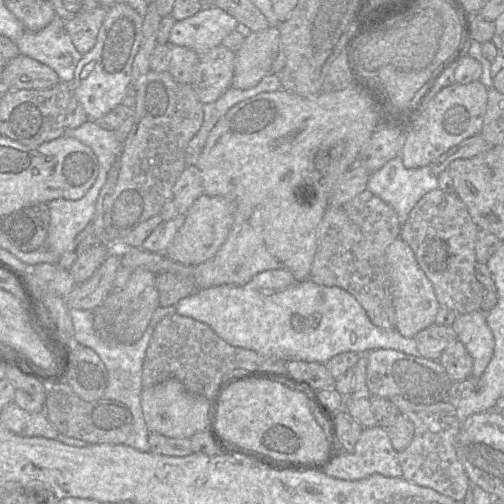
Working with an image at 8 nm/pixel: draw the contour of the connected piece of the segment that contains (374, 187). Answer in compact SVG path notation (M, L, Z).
M400 155L388 161L376 172L370 173L367 190L390 205L403 225L416 203L428 192L438 188L438 177L433 175L430 166L407 169Z

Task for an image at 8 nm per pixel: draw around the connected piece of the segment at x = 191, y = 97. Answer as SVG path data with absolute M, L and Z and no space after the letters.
M150 70L135 83L135 91L136 104L134 109L129 110L129 116L134 117L134 125L123 143L117 183L113 193L105 198L103 227L95 230L93 224L90 223L76 236L70 250L66 251L57 263L63 269L69 270L86 248L100 244L117 245L139 224L159 215L171 196L173 186L187 167L185 162L186 148L200 130L204 117L203 104L191 85L176 82L168 71L154 72Z

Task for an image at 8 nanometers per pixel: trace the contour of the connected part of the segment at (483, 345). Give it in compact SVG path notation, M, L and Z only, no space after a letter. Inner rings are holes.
M477 310L457 315L452 326L457 340L464 344L472 358L470 377L479 378L494 352L494 337L486 322L486 313Z

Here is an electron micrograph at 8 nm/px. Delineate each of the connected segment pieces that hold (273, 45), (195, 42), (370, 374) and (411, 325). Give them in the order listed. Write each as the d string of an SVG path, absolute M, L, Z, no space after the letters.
M278 27L251 32L235 53L234 76L231 87L247 90L271 73L271 66L280 50Z
M205 5L198 13L176 21L169 36L170 46L182 46L204 54L235 30L238 21L224 10Z
M394 349L369 352L366 384L371 395L383 398L401 396L414 404L431 405L446 400L451 378L438 360L412 356Z
M401 238L393 241L384 254L391 281L396 330L404 337L415 337L418 332L435 323L440 304L431 282L418 265L412 249Z

